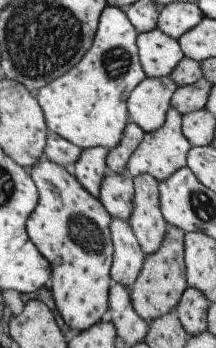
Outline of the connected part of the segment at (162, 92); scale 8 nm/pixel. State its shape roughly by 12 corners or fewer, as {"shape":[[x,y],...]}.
{"shape":[[146,77],[127,98],[129,120],[146,133],[164,124],[177,88]]}

